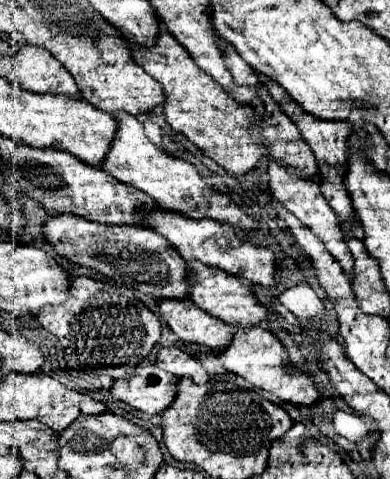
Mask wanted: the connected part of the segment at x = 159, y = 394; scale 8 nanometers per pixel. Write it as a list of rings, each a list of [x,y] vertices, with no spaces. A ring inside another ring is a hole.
[[[145,363],[145,367],[137,367],[133,377],[117,379],[111,393],[115,399],[147,415],[159,415],[175,399],[175,381],[179,381],[179,377],[173,373]]]

